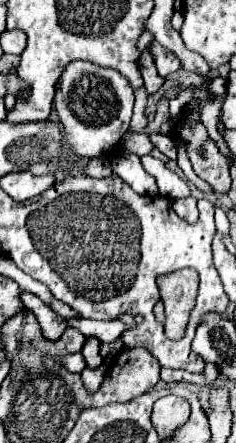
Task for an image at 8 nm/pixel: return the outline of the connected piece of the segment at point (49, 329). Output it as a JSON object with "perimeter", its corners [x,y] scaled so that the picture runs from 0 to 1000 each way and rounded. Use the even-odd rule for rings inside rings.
{"perimeter":[[[97,657],[97,679],[106,679],[114,698],[157,716],[157,725],[174,734],[174,747],[182,747],[182,761],[208,765],[208,770],[242,770],[267,756],[267,747],[284,738],[284,725],[267,716],[250,716],[208,688],[191,688],[140,661]]]}

